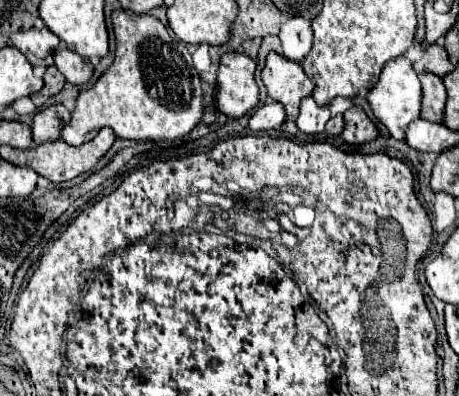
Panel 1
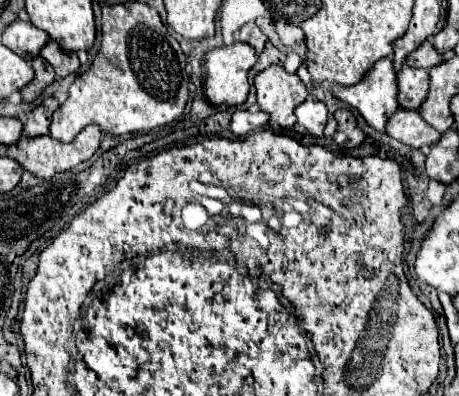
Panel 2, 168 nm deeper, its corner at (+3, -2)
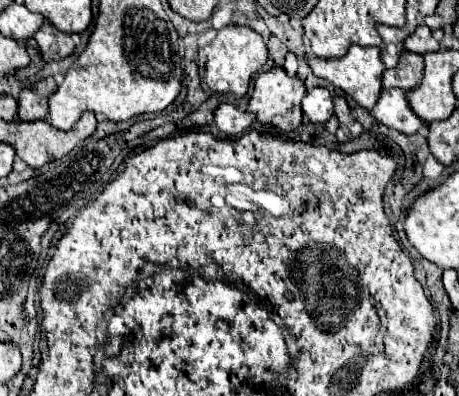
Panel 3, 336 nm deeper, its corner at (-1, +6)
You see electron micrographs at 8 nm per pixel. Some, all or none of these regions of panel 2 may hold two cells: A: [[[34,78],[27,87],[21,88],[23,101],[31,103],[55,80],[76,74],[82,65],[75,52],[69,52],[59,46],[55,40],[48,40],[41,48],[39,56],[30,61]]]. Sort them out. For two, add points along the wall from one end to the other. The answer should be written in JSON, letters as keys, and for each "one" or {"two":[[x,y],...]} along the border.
{"A":{"two":[[39,55],[50,65],[57,79]]}}

